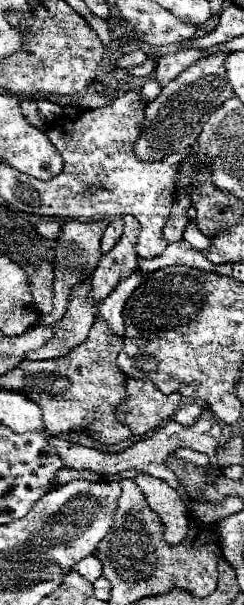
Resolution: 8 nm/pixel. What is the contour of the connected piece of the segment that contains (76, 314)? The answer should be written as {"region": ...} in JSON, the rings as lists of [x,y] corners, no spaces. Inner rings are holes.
{"region":[[[90,281],[80,283],[76,291],[72,291],[72,299],[68,301],[68,311],[62,321],[58,321],[56,335],[38,351],[32,351],[26,355],[30,361],[42,361],[42,359],[56,359],[84,343],[88,337],[88,331],[94,323],[94,317],[98,313],[96,303],[86,303]]]}

